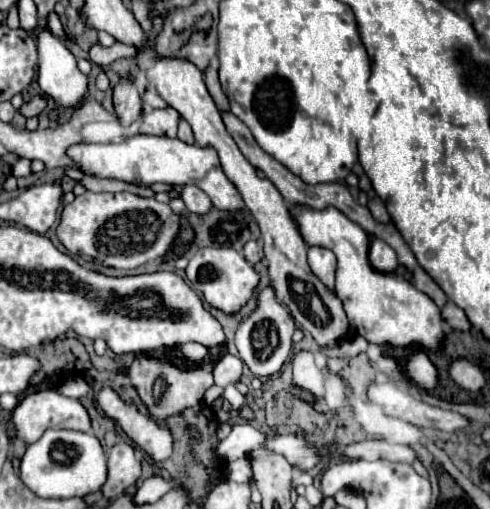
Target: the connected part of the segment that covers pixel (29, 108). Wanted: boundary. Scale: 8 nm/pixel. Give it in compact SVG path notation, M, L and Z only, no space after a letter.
M33 95L33 97L21 107L21 113L23 113L25 117L35 117L35 115L39 115L45 107L47 107L47 97L45 97L45 95Z

